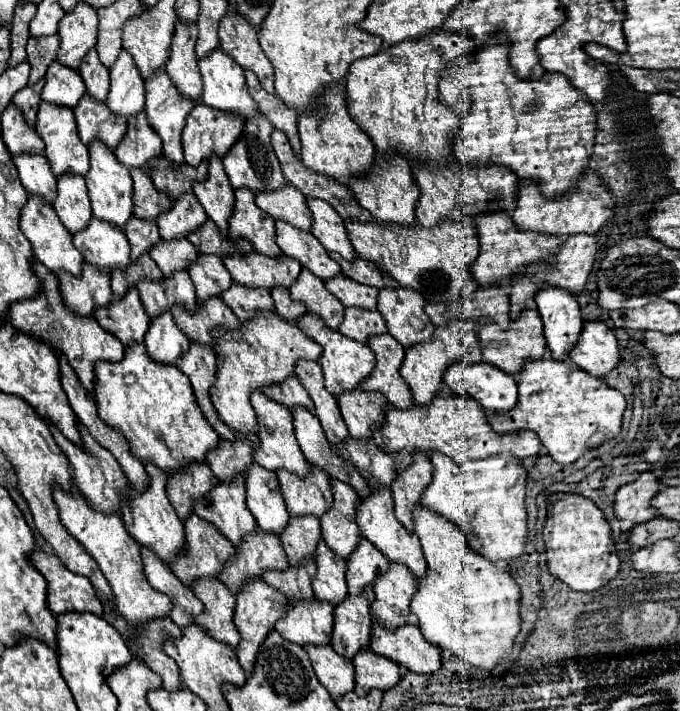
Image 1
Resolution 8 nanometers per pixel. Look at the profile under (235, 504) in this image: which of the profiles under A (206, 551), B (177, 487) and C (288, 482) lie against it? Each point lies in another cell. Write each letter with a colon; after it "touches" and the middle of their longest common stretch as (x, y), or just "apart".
A: touches (215, 528)
B: touches (203, 500)
C: apart

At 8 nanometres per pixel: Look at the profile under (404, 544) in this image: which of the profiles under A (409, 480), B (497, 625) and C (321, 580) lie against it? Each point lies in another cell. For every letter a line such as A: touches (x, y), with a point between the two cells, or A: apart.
A: touches (396, 517)
B: touches (423, 555)
C: apart

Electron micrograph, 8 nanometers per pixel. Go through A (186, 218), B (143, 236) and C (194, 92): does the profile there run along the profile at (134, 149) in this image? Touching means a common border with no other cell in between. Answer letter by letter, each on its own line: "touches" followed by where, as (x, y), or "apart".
A: apart
B: apart
C: apart

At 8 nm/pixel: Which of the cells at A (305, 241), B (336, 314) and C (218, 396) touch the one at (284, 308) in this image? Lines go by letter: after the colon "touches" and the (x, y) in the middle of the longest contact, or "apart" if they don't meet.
A: apart
B: touches (297, 301)
C: touches (282, 318)

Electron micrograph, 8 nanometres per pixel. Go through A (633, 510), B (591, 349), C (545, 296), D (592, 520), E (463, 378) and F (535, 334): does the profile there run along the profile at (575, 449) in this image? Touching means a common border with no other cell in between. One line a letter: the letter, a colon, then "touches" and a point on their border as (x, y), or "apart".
A: apart
B: touches (584, 369)
C: touches (555, 359)
D: apart
E: touches (514, 406)
F: touches (529, 361)

